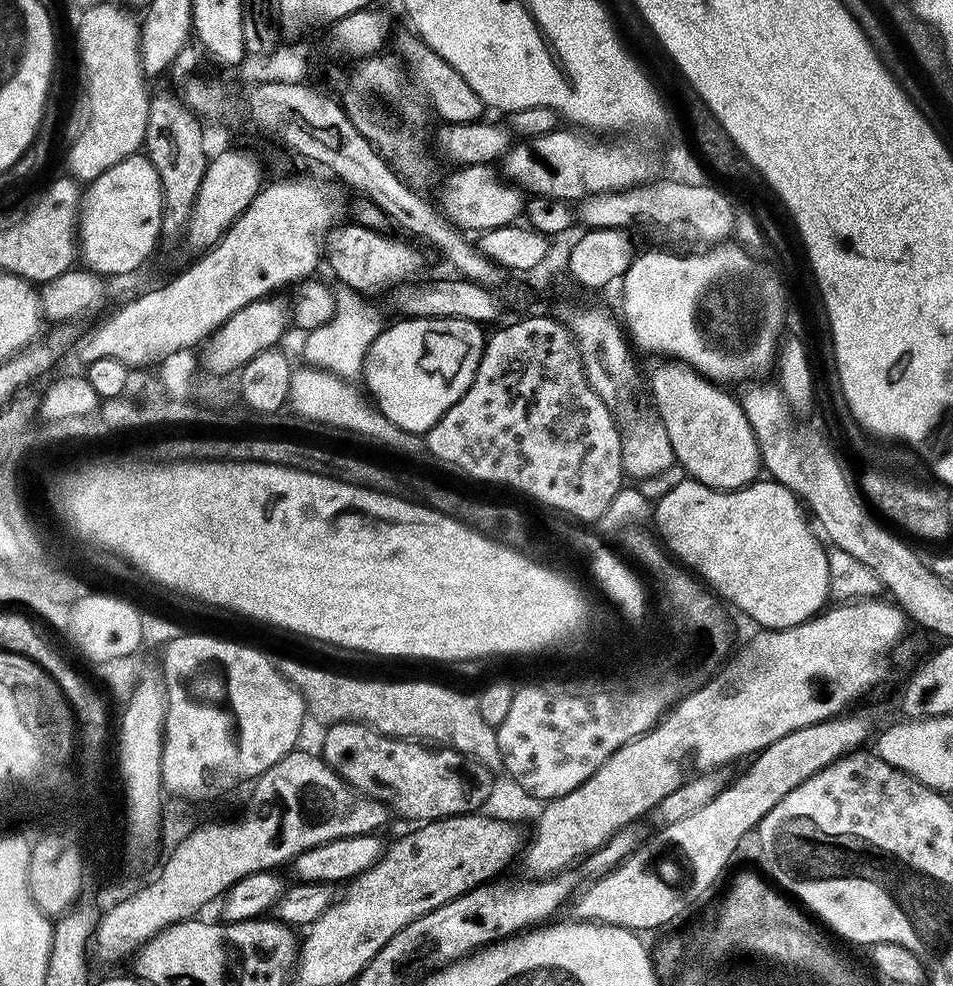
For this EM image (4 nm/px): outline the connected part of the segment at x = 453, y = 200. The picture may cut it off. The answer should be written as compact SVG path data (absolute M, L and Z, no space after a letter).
M492 164L459 165L445 178L438 208L449 224L463 232L481 234L521 219L526 208L523 191L502 182L495 168Z

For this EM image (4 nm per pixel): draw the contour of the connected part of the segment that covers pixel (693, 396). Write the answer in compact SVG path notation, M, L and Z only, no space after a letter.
M671 358L652 360L648 366L650 394L677 463L708 488L732 491L753 483L762 468L759 444L741 401L686 364Z

